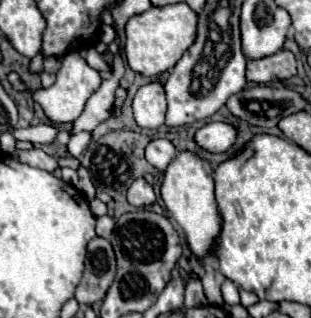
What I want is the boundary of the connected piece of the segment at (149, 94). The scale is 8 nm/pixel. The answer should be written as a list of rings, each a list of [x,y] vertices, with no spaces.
[[[150,82],[142,88],[138,88],[134,100],[132,100],[132,110],[134,110],[134,120],[142,128],[158,128],[164,124],[164,112],[166,112],[166,96],[164,88],[160,82]]]

